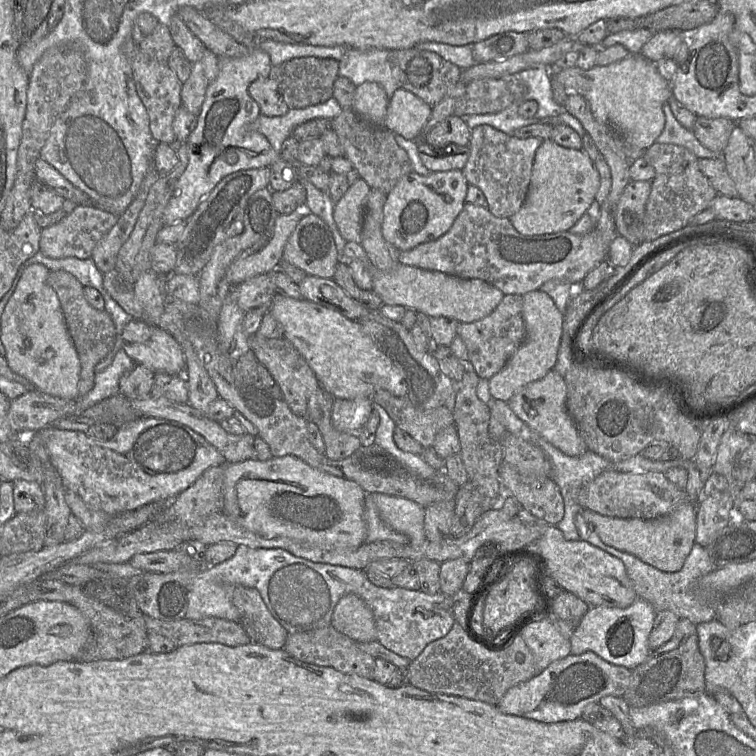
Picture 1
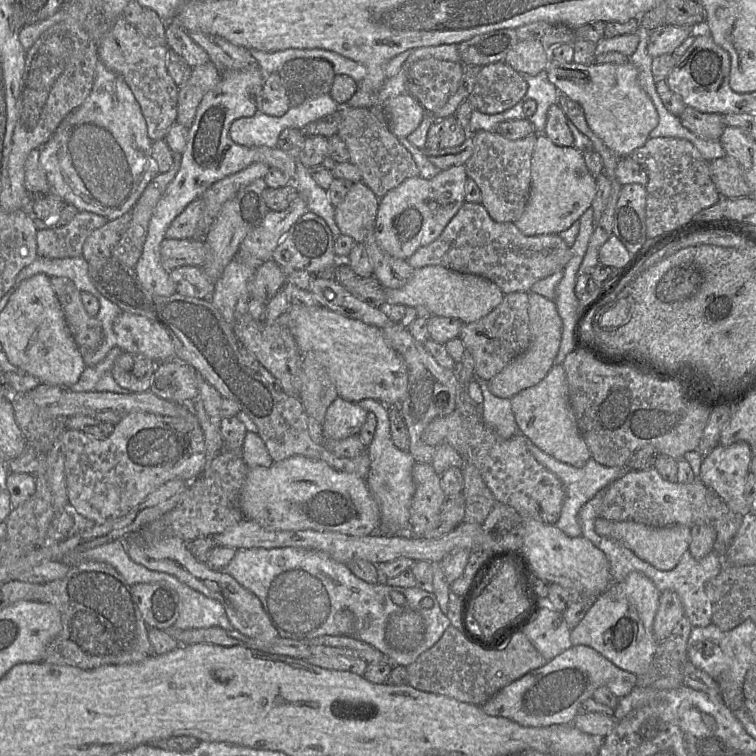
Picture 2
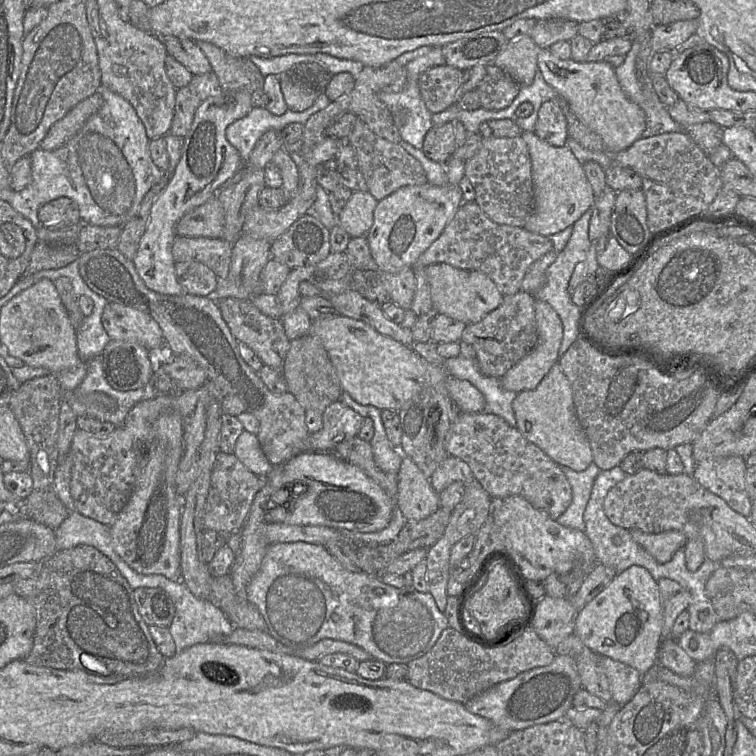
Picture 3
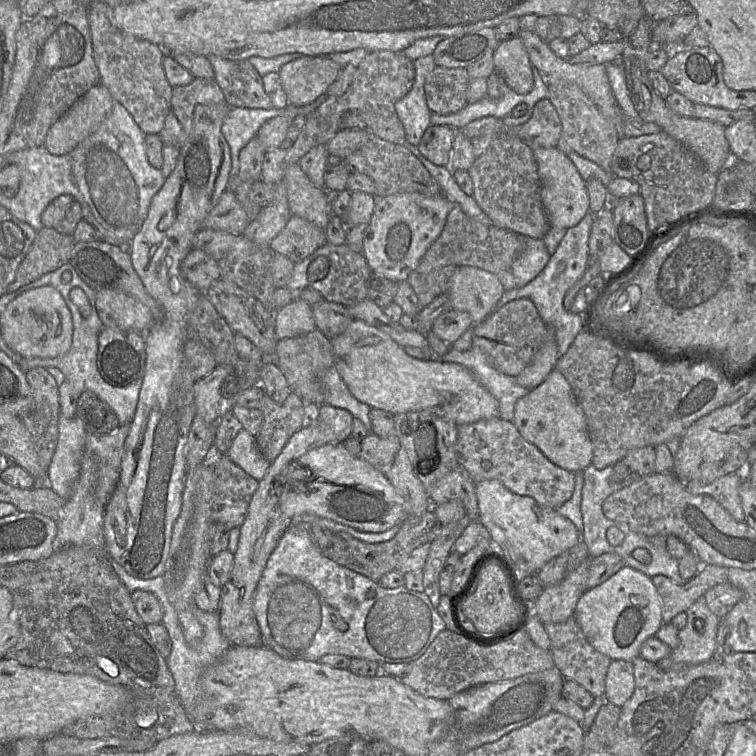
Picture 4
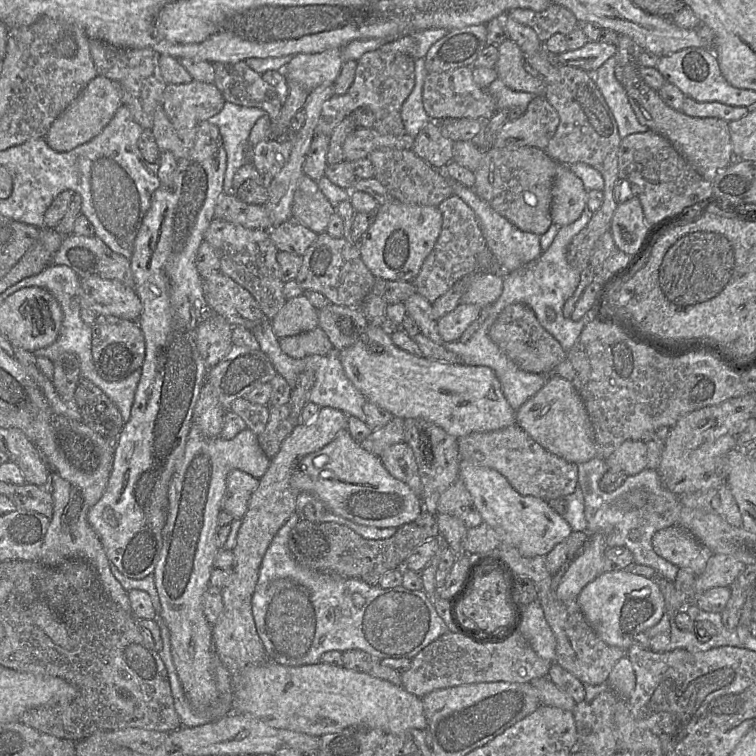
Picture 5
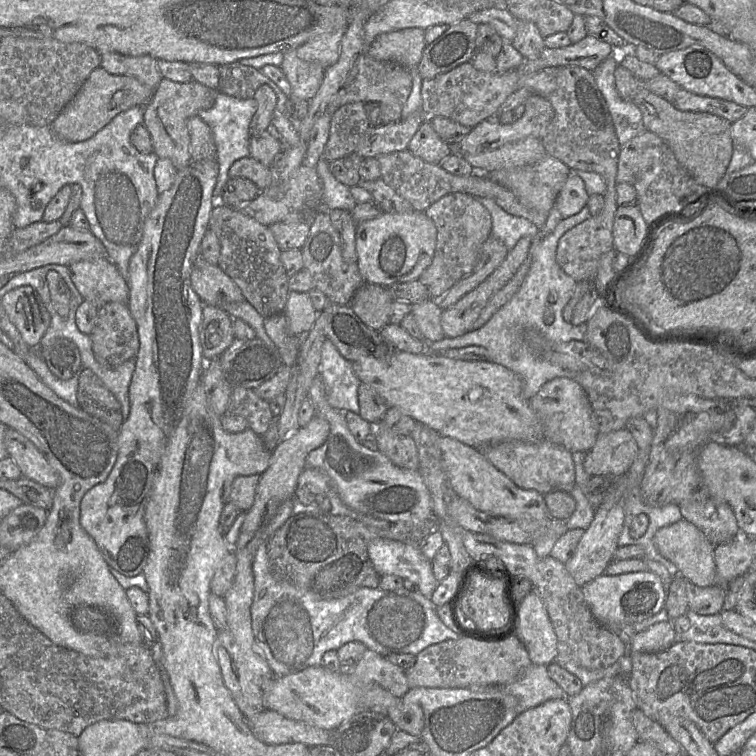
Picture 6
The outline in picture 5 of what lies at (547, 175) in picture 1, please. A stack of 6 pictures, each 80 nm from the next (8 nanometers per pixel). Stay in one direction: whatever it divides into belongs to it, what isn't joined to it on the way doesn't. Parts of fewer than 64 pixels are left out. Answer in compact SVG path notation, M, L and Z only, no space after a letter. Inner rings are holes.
M558 164L552 187L552 224L559 227L576 221L586 208L587 191L568 165Z

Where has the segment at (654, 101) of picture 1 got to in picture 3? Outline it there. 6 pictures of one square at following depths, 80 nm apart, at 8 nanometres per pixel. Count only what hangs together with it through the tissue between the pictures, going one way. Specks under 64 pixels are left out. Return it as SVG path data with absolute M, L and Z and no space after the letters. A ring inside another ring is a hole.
M540 48L537 65L545 81L556 90L559 96L567 100L577 118L601 137L609 155L615 155L629 148L635 141L642 138L646 128L645 113L621 89L615 67L604 61L562 60L546 48Z

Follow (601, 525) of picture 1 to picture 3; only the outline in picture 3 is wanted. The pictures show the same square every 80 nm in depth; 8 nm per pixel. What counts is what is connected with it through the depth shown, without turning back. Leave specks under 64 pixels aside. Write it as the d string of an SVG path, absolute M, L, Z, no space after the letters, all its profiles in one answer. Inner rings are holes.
M631 529L630 533L633 540L661 564L669 562L678 550L684 548L688 540L679 531L646 533L639 529Z

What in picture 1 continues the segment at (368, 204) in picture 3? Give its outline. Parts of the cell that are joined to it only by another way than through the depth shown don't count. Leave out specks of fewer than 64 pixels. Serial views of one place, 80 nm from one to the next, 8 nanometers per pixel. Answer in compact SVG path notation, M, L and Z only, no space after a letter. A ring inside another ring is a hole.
M359 178L334 205L334 220L347 242L361 244L365 204L371 191L367 182Z

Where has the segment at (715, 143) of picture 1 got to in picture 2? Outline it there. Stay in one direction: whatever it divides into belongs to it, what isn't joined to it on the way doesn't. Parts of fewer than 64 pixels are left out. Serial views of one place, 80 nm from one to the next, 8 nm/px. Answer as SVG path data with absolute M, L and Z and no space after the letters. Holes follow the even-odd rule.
M689 106L678 117L685 128L706 140L719 140L726 128L723 115L703 113Z

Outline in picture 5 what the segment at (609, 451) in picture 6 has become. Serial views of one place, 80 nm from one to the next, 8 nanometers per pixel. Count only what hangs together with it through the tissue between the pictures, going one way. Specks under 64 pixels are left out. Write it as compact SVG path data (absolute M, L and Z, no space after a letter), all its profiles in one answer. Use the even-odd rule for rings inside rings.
M627 440L605 462L608 470L635 475L647 468L647 446L642 440Z

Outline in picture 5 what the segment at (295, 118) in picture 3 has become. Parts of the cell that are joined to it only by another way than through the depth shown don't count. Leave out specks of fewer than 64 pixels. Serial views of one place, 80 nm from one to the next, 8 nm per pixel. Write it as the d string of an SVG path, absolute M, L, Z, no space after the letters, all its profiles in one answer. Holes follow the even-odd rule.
M225 102L222 110L208 119L219 128L227 155L223 181L223 194L232 192L232 180L236 171L245 163L248 137L255 122L266 112L256 107L245 107Z

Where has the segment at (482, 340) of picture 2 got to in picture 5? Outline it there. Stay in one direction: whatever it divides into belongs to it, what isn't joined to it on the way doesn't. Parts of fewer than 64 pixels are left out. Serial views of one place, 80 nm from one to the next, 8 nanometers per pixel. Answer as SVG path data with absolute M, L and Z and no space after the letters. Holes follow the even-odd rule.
M524 303L510 304L499 314L490 328L491 340L522 370L551 373L565 360L567 351L539 323L534 311Z

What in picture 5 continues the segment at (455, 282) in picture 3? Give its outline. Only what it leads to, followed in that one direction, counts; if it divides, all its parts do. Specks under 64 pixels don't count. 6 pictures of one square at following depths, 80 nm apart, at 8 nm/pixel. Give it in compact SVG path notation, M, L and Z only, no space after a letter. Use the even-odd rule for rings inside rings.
M475 272L468 276L469 283L460 299L461 304L476 304L483 308L496 302L502 294L502 274Z

